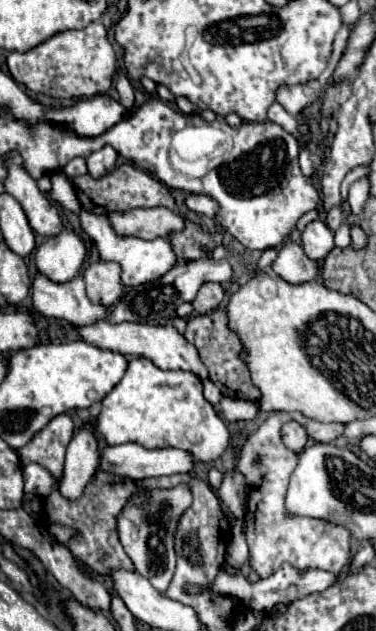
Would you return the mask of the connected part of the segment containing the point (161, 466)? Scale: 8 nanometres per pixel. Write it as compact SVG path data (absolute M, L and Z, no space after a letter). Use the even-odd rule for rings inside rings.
M121 444L109 446L101 452L101 470L127 476L131 480L193 472L193 466L193 456L177 448L147 450L139 444Z

